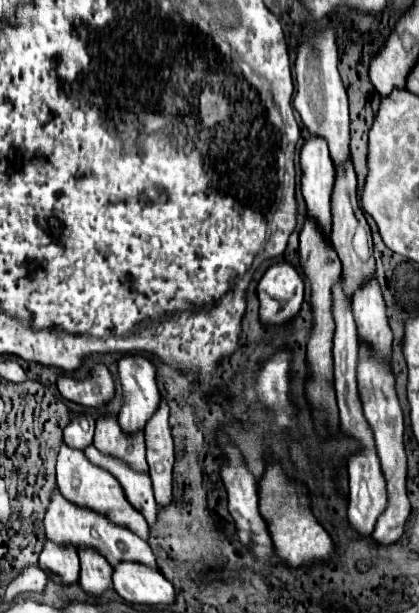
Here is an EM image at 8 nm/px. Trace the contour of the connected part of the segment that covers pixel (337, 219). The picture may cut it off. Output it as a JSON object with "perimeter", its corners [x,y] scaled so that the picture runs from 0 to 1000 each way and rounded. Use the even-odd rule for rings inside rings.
{"perimeter":[[[821,261],[821,268],[797,268],[802,274],[802,297],[792,310],[792,375],[788,392],[802,398],[802,411],[816,424],[821,463],[831,463],[831,476],[859,463],[859,457],[878,457],[893,444],[893,401],[888,401],[888,378],[874,362],[874,352],[854,333],[850,316],[850,284],[840,274],[840,261]]]}

